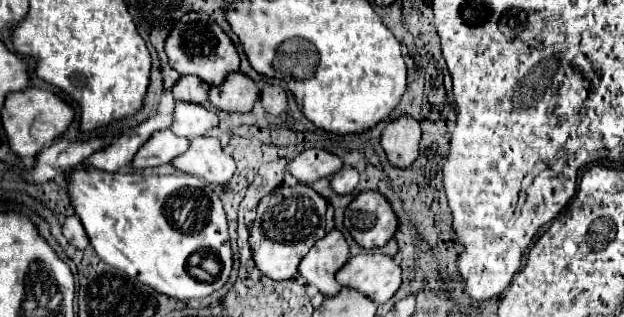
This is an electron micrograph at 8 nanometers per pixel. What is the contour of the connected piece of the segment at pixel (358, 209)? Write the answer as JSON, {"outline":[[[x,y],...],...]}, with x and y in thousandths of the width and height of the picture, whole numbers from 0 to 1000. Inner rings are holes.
{"outline":[[[580,603],[558,647],[551,710],[574,773],[596,785],[619,773],[631,748],[638,685],[612,609]]]}

